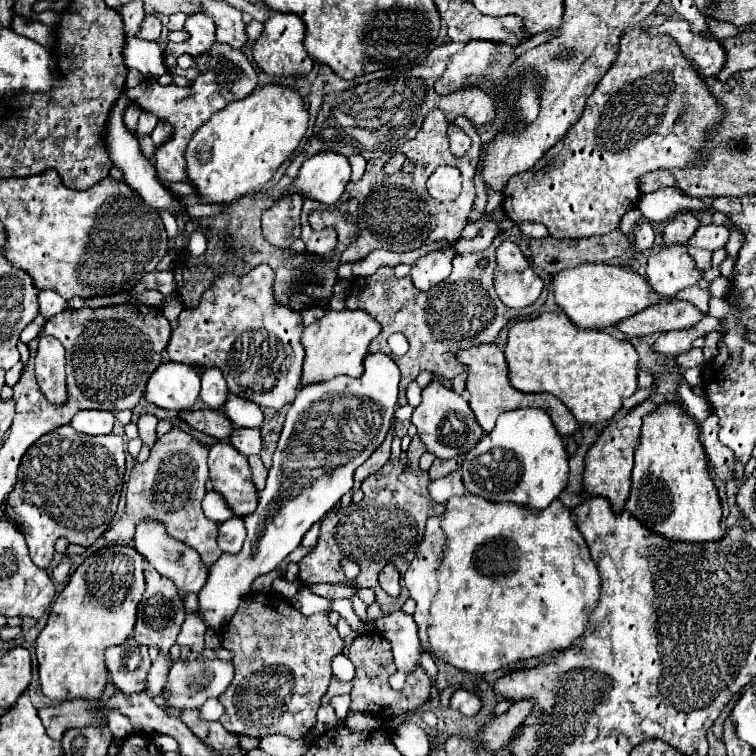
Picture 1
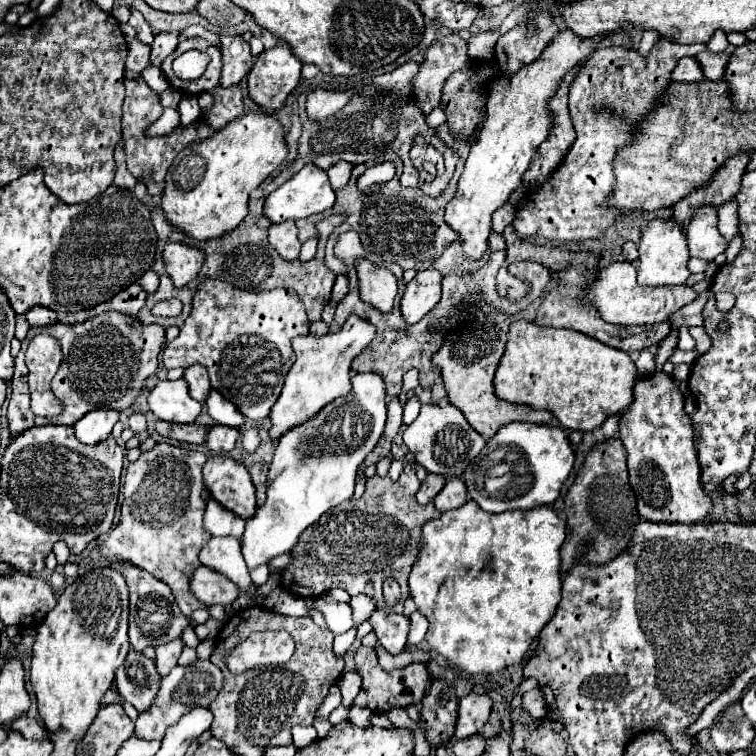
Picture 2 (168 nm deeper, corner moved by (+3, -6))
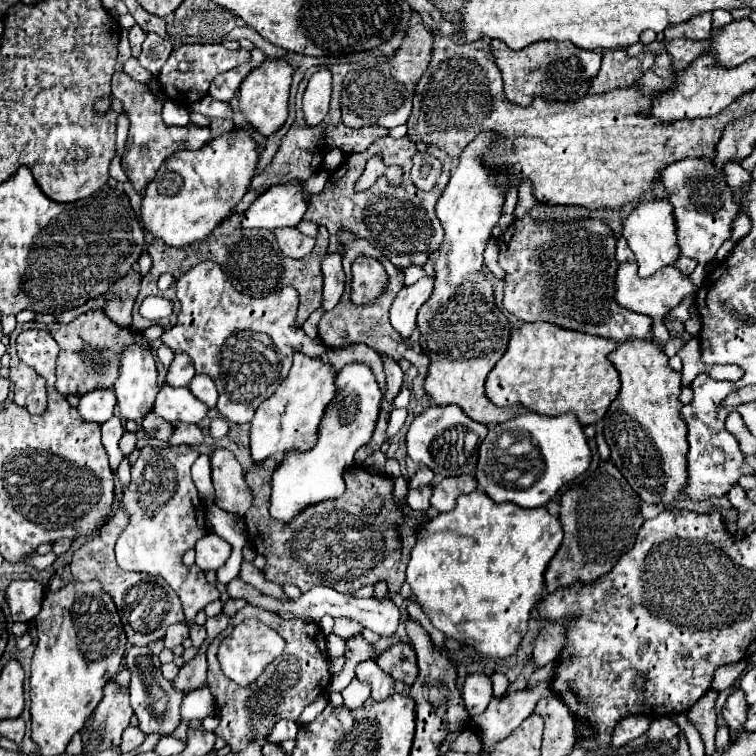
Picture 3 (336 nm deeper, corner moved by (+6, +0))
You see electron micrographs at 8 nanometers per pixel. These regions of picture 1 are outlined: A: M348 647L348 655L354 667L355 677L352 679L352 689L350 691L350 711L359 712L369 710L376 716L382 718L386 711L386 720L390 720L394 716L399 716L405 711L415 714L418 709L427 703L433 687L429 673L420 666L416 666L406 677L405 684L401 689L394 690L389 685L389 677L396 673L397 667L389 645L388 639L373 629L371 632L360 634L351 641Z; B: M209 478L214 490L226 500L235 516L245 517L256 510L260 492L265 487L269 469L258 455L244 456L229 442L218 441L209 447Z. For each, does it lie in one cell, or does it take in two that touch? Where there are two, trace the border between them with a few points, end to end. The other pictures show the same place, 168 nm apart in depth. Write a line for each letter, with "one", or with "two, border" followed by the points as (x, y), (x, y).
A: one
B: two, border (247, 456), (253, 485), (259, 492)

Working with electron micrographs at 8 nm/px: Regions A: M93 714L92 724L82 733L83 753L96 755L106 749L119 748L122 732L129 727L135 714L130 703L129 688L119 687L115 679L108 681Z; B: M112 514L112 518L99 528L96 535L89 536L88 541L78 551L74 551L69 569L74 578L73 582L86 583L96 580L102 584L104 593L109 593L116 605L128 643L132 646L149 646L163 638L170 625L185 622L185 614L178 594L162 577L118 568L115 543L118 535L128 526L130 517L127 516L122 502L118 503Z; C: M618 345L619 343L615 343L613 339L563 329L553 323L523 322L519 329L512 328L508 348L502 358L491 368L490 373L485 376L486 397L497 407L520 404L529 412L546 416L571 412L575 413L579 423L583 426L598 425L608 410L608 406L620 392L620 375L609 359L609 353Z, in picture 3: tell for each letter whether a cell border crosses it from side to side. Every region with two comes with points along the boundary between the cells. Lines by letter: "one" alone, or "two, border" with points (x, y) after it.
A: one
B: one
C: one

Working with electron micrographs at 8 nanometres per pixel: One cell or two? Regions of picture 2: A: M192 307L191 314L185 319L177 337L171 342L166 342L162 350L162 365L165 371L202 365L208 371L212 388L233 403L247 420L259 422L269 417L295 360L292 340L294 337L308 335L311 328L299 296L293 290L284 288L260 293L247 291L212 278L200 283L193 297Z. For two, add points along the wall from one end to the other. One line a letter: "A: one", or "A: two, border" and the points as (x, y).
A: one

